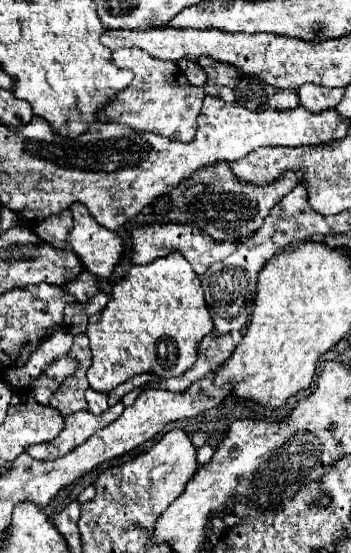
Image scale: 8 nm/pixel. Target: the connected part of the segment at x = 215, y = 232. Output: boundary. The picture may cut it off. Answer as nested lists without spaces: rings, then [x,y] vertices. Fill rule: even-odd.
[[[219,162],[213,166],[199,168],[193,172],[189,178],[181,180],[177,186],[169,190],[169,214],[163,214],[163,222],[171,224],[185,224],[199,228],[213,240],[241,240],[245,236],[251,236],[257,232],[263,224],[263,220],[269,216],[273,206],[289,194],[299,182],[301,182],[301,172],[297,170],[287,170],[279,176],[279,180],[273,180],[265,186],[261,184],[243,184],[237,180],[233,174],[229,162]]]

